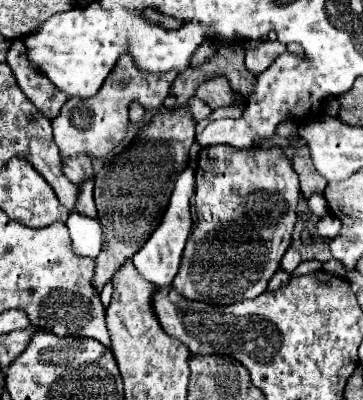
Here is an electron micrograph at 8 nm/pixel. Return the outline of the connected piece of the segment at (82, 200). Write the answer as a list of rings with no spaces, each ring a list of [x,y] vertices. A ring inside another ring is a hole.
[[[86,180],[78,186],[78,200],[76,200],[76,212],[78,214],[84,214],[84,216],[92,216],[96,218],[96,206],[94,206],[94,198],[92,198],[92,188],[94,188],[94,182],[92,180]]]

